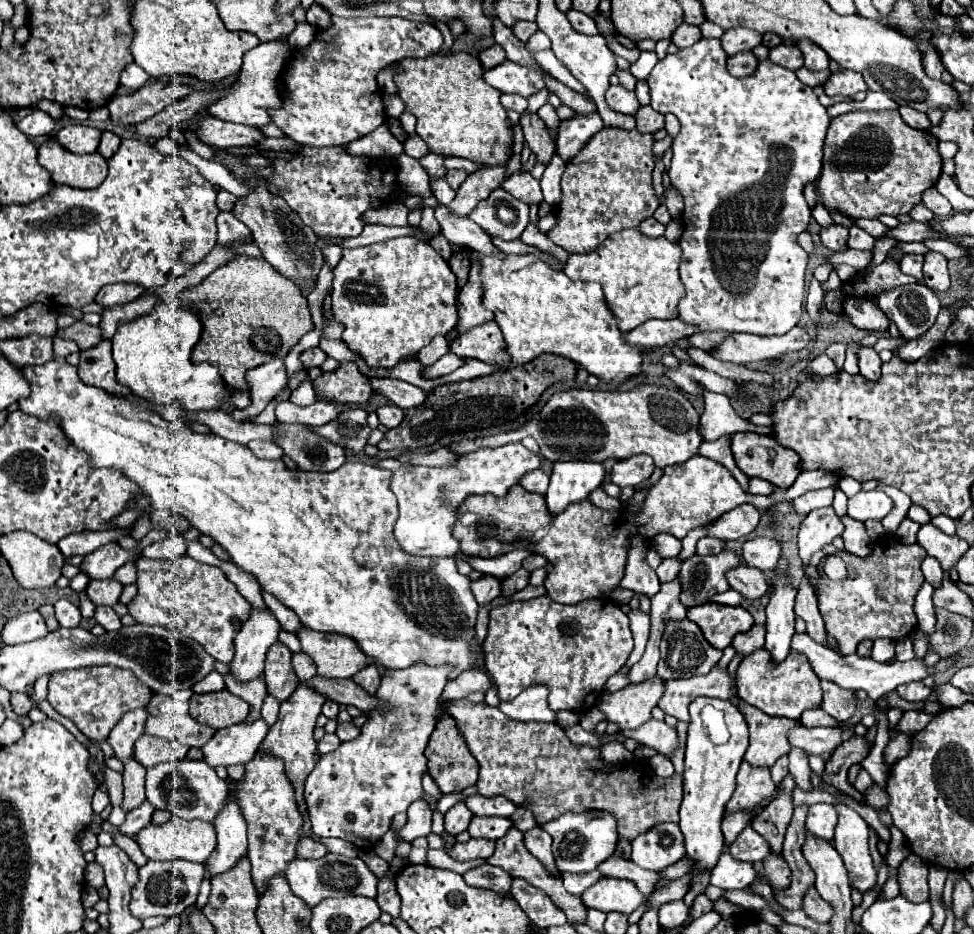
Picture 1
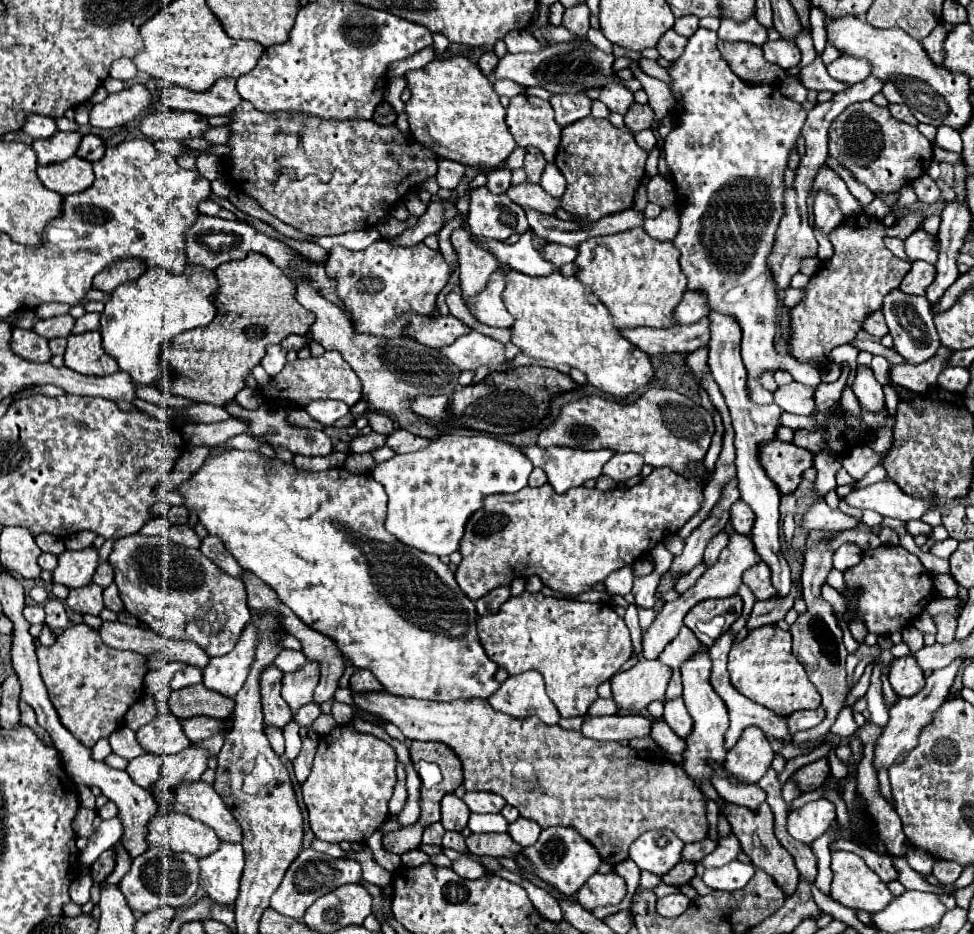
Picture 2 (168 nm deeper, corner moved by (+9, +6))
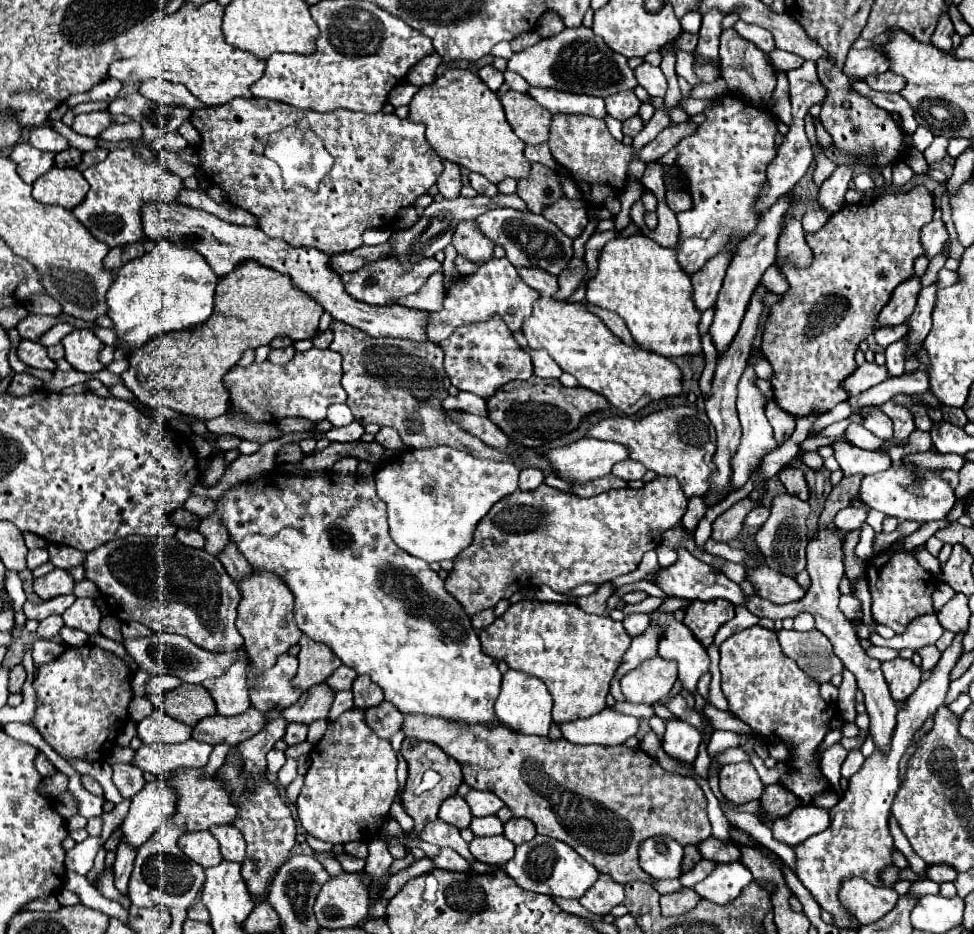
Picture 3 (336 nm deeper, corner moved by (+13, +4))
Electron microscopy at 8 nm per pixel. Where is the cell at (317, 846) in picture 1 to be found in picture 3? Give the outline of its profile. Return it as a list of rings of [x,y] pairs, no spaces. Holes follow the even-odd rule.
[[[335,854],[335,858],[341,862],[345,872],[363,872],[365,870],[365,860],[359,860],[351,854]]]

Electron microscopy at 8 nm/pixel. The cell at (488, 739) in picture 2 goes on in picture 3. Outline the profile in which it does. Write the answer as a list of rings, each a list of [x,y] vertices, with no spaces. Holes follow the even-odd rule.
[[[405,716],[403,732],[409,738],[427,740],[441,746],[461,764],[463,780],[471,788],[495,792],[509,806],[513,816],[523,818],[527,814],[525,818],[535,824],[537,834],[551,836],[569,844],[601,874],[609,874],[619,884],[627,884],[629,880],[651,880],[637,862],[637,848],[643,840],[653,836],[669,836],[681,846],[687,846],[699,844],[701,840],[711,836],[711,824],[705,810],[707,800],[699,784],[691,778],[669,774],[657,764],[657,760],[647,756],[641,748],[595,744],[577,746],[569,744],[565,738],[549,740],[543,736],[527,736],[505,726],[467,726],[427,716]]]

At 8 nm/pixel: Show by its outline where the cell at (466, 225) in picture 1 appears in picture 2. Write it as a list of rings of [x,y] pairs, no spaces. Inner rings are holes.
[[[527,230],[525,234],[521,234],[517,244],[505,244],[499,240],[489,240],[489,238],[477,238],[471,234],[471,238],[481,244],[485,250],[489,250],[501,264],[511,266],[517,272],[529,274],[529,276],[545,276],[551,274],[555,270],[555,266],[551,262],[545,262],[539,252],[533,248],[533,240],[531,240],[533,232]]]

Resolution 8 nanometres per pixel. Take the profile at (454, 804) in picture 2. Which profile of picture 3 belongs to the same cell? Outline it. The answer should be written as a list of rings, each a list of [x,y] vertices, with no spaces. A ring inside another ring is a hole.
[[[455,794],[455,796],[449,796],[441,804],[439,818],[445,820],[447,824],[451,824],[451,826],[457,826],[459,830],[463,830],[463,828],[469,828],[473,816],[471,816],[471,810],[469,810],[467,802],[459,794]]]

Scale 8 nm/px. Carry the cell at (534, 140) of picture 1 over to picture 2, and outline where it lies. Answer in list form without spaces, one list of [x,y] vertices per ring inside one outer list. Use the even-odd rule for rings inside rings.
[[[527,146],[527,154],[525,154],[525,172],[527,172],[527,178],[529,178],[529,182],[539,182],[539,176],[541,176],[541,172],[543,172],[543,168],[545,168],[545,158],[543,158],[543,154],[541,152],[537,152],[533,146]]]

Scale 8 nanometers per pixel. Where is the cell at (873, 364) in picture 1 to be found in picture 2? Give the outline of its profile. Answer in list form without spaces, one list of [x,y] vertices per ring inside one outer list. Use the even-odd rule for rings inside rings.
[[[857,366],[857,374],[853,380],[853,392],[861,406],[865,406],[871,412],[877,412],[885,406],[883,398],[883,386],[877,382],[871,366]]]

